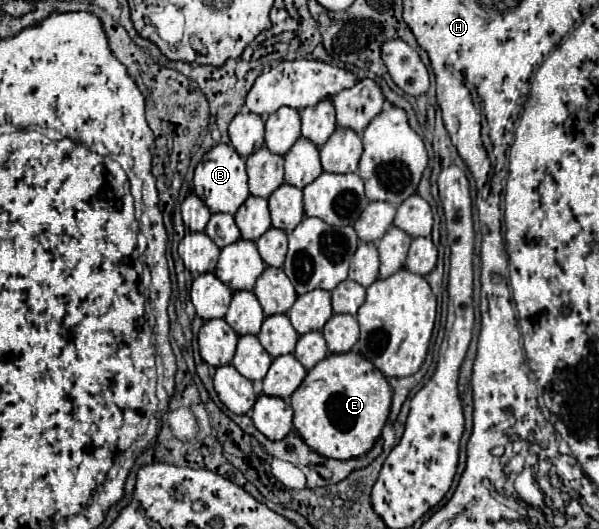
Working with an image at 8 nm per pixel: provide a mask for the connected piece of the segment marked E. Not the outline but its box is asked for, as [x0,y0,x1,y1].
[292,352,392,460]

